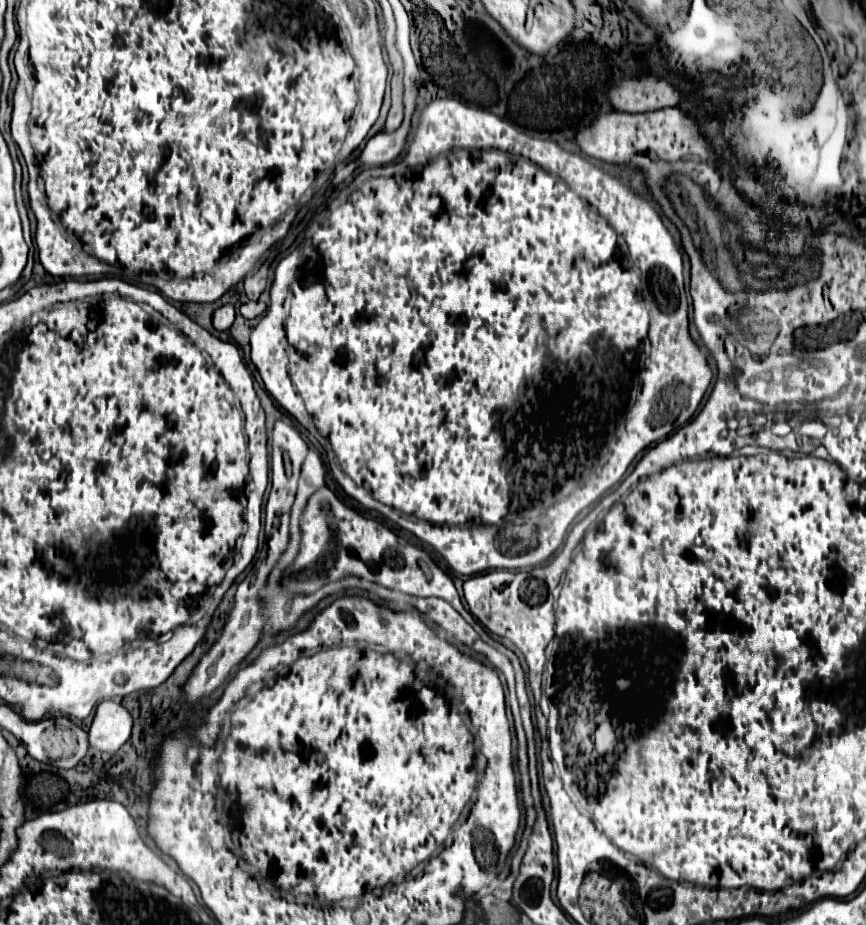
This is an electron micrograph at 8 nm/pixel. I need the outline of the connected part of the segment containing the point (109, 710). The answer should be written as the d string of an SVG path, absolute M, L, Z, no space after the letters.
M106 700L98 706L94 722L88 730L88 744L98 752L114 754L130 738L132 716L128 710L112 700Z

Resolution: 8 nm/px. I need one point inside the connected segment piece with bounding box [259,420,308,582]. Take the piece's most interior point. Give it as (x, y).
(288, 449)

